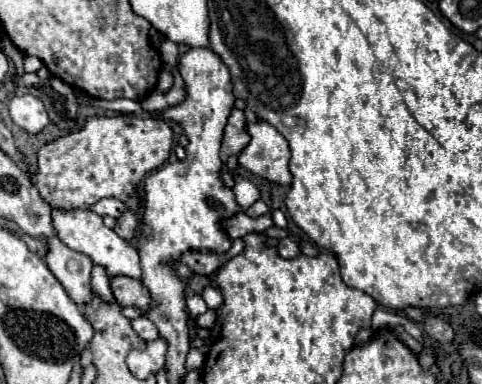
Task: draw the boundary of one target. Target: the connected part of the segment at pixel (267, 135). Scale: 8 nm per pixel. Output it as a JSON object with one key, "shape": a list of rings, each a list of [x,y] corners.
{"shape":[[[258,119],[256,123],[248,121],[246,133],[250,137],[250,143],[238,153],[240,167],[262,179],[288,187],[292,183],[288,169],[290,147],[284,135],[280,135],[276,127],[262,119]]]}

